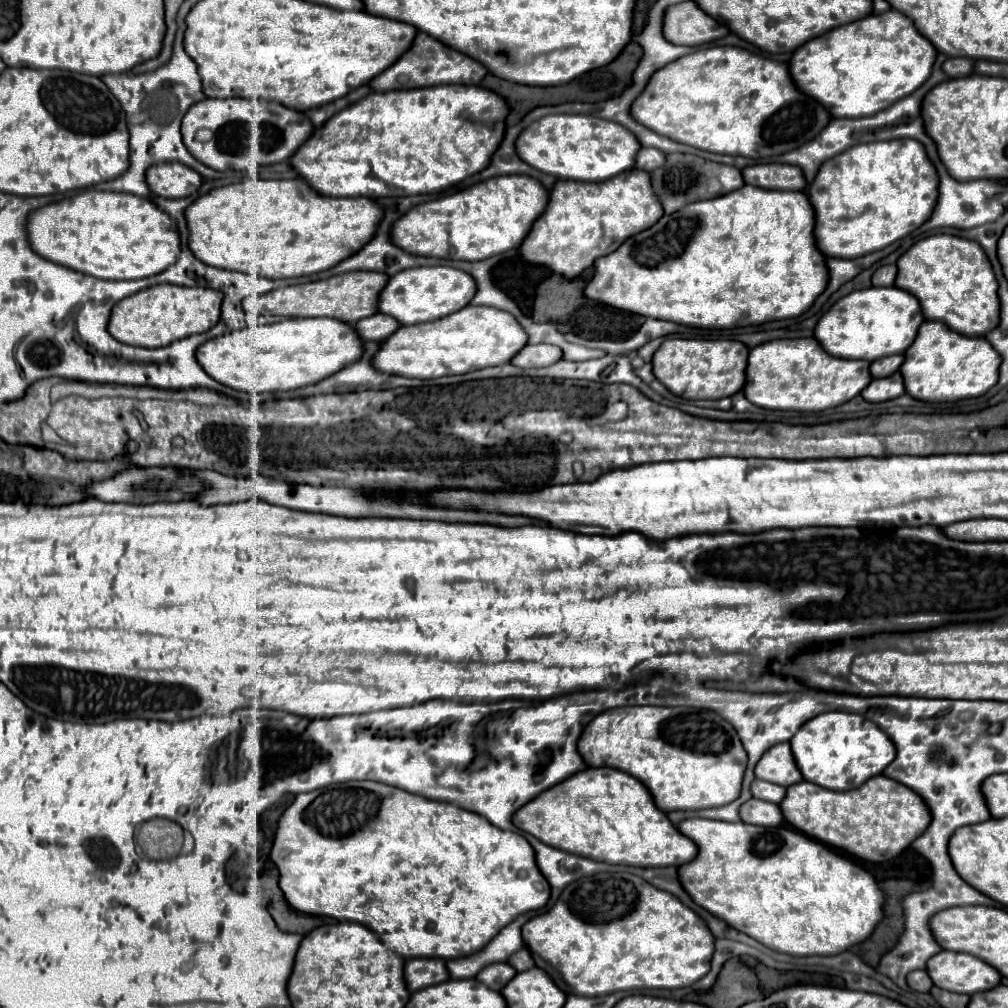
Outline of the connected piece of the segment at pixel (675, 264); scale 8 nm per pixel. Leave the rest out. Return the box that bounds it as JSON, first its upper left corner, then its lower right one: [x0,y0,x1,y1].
[584,185,828,329]

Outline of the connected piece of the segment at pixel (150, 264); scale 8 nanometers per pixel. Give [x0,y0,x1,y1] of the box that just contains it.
[26,189,180,279]

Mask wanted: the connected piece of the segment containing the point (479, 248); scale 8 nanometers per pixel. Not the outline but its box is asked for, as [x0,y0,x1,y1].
[390,175,548,261]

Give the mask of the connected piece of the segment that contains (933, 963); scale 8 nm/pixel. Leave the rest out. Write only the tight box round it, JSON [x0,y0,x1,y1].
[926,951,1000,995]

